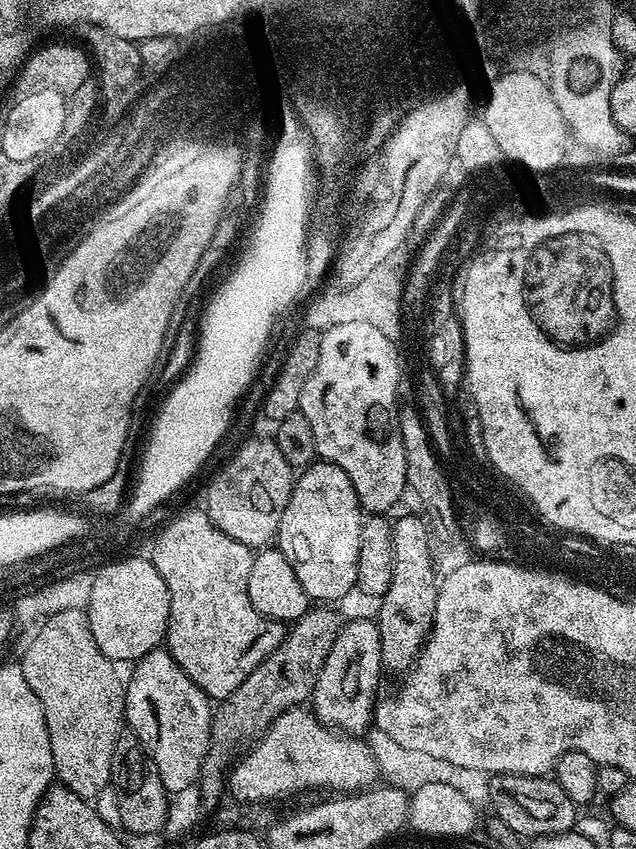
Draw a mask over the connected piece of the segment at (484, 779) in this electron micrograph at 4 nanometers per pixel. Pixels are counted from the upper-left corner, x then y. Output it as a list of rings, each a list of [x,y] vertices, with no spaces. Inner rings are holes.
[[[373,729],[368,736],[372,753],[375,756],[377,771],[381,779],[389,786],[402,789],[409,794],[418,791],[431,782],[446,782],[456,790],[466,794],[466,798],[477,806],[489,803],[489,775],[485,772],[456,766],[446,759],[433,757],[422,750],[407,750],[398,742],[390,740],[389,735],[380,729]]]

